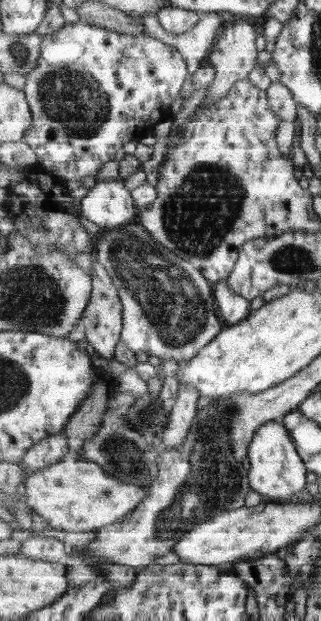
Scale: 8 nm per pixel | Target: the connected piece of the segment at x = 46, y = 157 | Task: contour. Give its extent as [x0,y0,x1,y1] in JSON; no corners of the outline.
[23,23,187,181]

